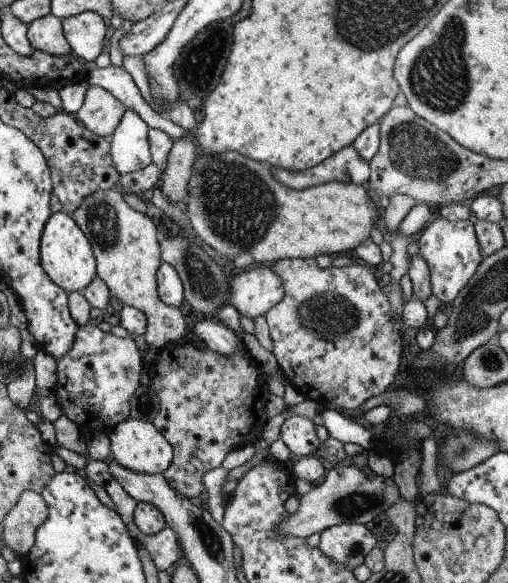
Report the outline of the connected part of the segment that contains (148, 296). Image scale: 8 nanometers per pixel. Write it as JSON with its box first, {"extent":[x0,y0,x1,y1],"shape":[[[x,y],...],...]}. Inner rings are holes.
{"extent":[68,187,188,349],"shape":[[[115,187],[109,188],[109,190],[97,190],[93,194],[85,196],[83,202],[79,202],[79,206],[68,215],[89,242],[89,247],[96,263],[96,276],[107,286],[110,295],[119,299],[123,305],[137,308],[137,310],[141,310],[145,314],[147,326],[143,336],[147,345],[161,349],[185,337],[188,331],[181,312],[179,312],[178,308],[163,304],[157,298],[155,276],[161,264],[160,249],[159,242],[157,242],[157,230],[146,214],[131,210],[123,200],[118,187]]]}

